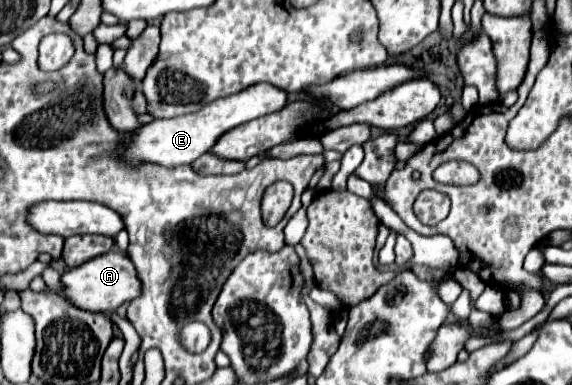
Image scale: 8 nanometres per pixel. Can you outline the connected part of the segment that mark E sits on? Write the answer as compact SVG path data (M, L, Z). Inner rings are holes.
M273 84L249 86L243 92L237 92L225 100L207 104L205 108L201 108L201 112L185 114L185 116L169 118L169 120L153 120L153 122L141 126L139 130L135 130L133 142L127 146L127 158L133 164L157 162L157 164L163 164L169 168L179 166L179 164L191 164L203 152L209 152L213 148L213 144L231 128L237 128L239 124L255 120L257 116L277 112L285 104L287 104L287 94Z

